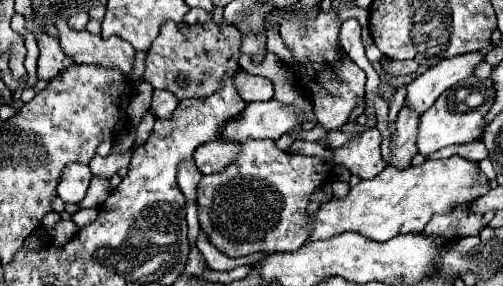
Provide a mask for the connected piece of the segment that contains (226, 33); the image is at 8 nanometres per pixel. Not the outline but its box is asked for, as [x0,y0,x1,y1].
[144,21,242,99]

